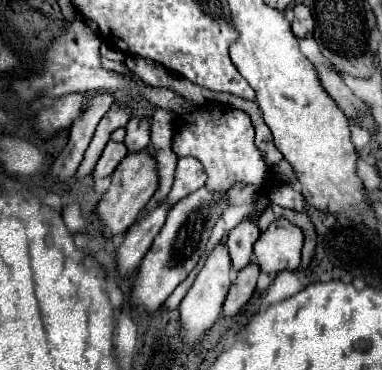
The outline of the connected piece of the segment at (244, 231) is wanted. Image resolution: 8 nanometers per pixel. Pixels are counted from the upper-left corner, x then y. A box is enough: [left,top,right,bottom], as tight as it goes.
[227,216,259,270]

